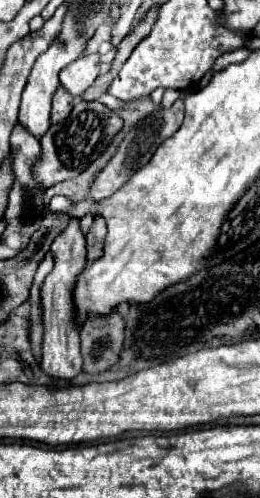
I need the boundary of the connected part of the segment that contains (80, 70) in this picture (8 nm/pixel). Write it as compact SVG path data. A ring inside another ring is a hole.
M83 55L77 61L73 61L71 65L67 65L61 73L59 73L59 81L61 85L71 93L71 95L81 95L87 87L91 87L91 83L99 77L99 55Z

